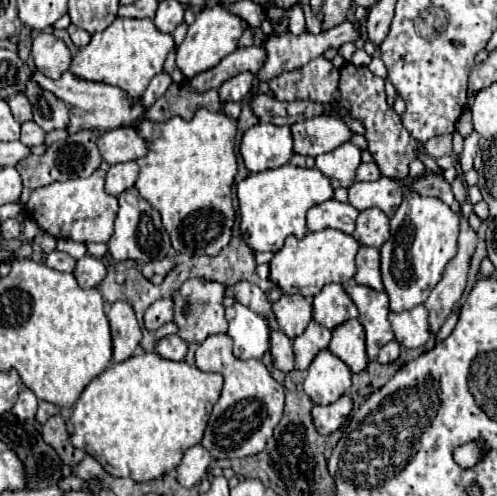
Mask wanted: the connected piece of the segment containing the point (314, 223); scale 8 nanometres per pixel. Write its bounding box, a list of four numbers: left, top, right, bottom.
[306,199,358,233]

